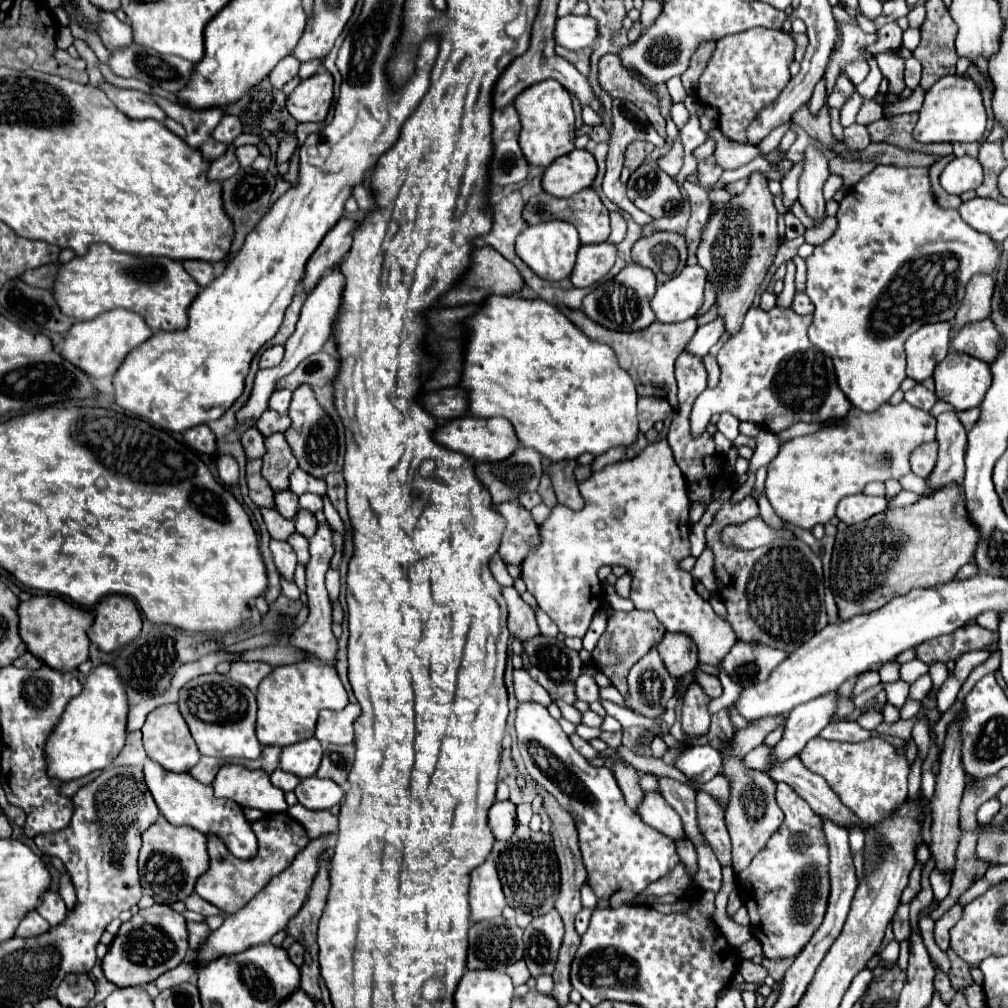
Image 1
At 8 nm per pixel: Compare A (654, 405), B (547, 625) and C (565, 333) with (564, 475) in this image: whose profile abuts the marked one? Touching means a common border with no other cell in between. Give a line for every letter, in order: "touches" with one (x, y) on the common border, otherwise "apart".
A: apart
B: apart
C: touches (563, 460)

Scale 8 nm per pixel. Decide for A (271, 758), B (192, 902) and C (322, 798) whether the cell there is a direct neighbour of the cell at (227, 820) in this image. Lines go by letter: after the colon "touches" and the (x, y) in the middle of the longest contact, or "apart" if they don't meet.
A: apart
B: apart
C: apart

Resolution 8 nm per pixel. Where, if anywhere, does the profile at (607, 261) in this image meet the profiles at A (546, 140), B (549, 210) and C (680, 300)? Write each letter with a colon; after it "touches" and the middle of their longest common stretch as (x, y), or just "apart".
A: apart
B: touches (594, 243)
C: apart

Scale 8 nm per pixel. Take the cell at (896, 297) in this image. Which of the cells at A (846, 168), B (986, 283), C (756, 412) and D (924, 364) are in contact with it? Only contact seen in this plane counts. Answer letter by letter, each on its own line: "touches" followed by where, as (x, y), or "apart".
A: touches (862, 177)
B: touches (965, 290)
C: touches (831, 360)
D: touches (912, 333)

